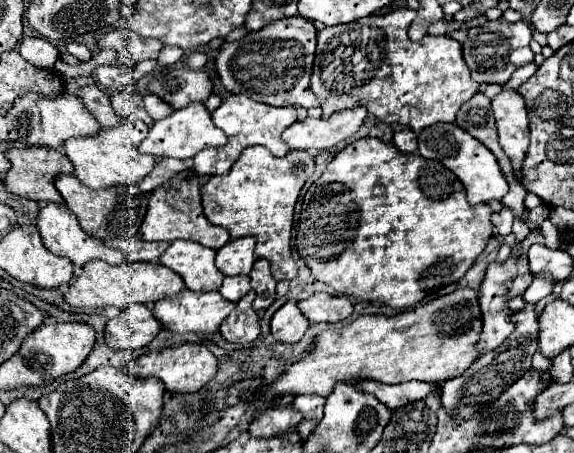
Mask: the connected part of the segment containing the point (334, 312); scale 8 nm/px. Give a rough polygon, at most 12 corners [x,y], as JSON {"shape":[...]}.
{"shape":[[313,295],[299,301],[315,323],[339,323],[353,313],[347,297]]}

